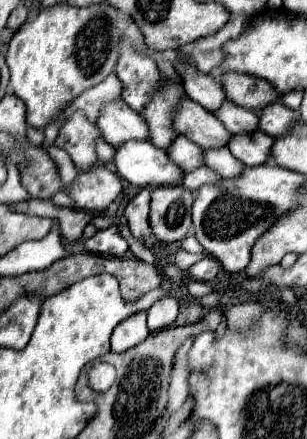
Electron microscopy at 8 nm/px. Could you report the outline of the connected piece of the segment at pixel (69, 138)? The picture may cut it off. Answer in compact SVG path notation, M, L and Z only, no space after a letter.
M82 113L72 115L68 121L62 123L62 129L56 137L56 145L72 157L76 169L86 171L96 163L94 153L94 139L100 135L94 123L88 123Z

